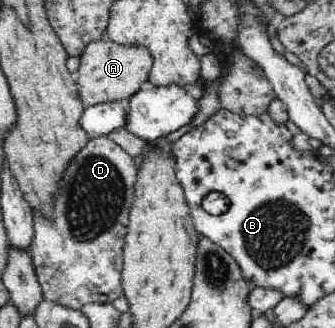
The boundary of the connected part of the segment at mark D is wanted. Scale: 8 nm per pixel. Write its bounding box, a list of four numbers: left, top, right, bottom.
[28,138,138,311]

